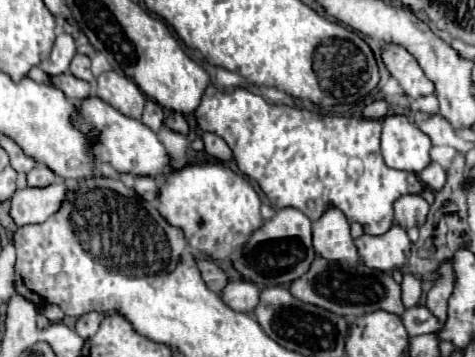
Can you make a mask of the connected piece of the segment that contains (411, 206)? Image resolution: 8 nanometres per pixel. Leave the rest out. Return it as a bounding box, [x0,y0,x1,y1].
[393,195,429,229]

